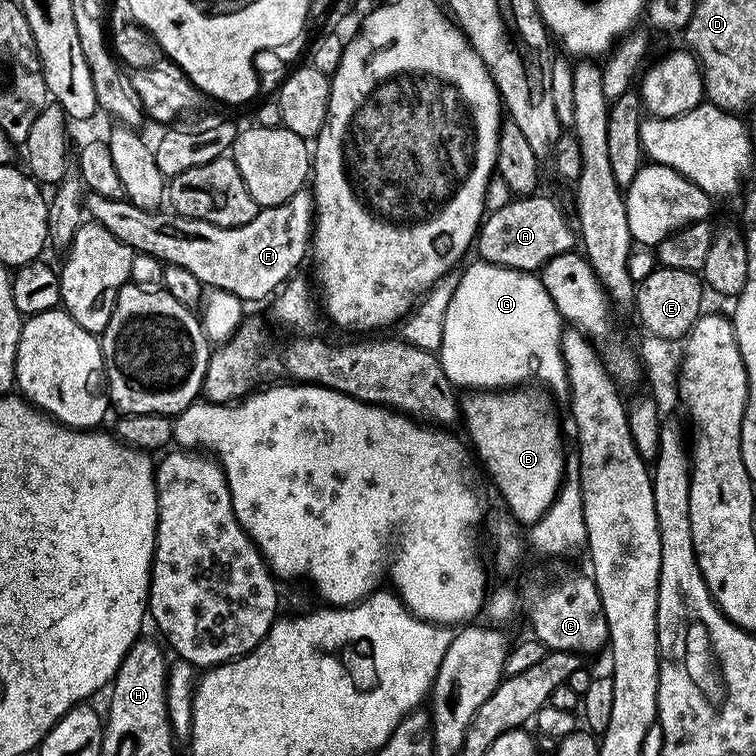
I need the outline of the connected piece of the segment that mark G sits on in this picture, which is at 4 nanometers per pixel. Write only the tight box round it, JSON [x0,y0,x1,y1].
[438,262,568,393]

